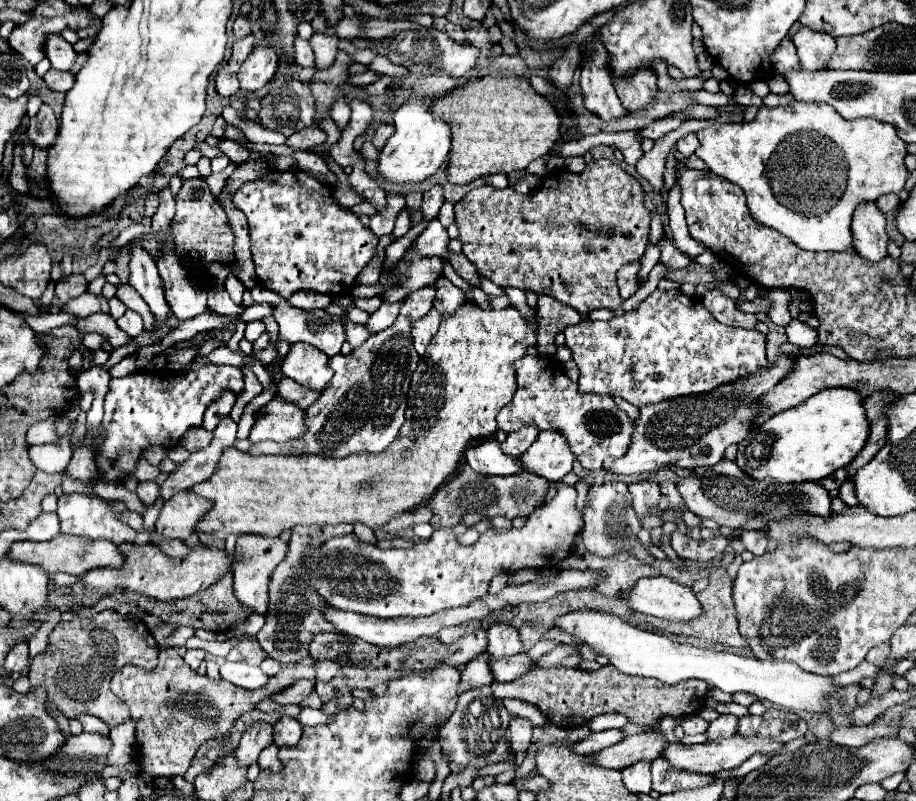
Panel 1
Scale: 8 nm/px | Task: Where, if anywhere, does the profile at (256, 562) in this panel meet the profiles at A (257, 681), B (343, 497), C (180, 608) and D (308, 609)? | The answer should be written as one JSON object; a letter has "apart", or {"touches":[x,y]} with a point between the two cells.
{"A":"apart","B":{"touches":[258,535]},"C":{"touches":[235,595]},"D":{"touches":[270,578]}}

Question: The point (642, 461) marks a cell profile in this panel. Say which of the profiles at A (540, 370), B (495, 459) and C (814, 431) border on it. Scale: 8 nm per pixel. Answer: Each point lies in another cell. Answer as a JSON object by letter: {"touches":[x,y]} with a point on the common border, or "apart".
{"A":{"touches":[626,450]},"B":"apart","C":{"touches":[745,437]}}

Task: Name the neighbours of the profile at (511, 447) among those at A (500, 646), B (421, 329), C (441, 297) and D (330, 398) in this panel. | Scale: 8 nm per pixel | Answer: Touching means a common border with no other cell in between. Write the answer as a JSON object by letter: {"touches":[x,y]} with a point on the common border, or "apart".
{"A":"apart","B":"apart","C":"apart","D":"apart"}

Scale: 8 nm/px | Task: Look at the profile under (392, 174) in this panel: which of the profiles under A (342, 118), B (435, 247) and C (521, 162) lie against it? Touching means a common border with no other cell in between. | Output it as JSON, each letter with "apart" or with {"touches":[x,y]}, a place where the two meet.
{"A":"apart","B":"apart","C":{"touches":[448,127]}}

